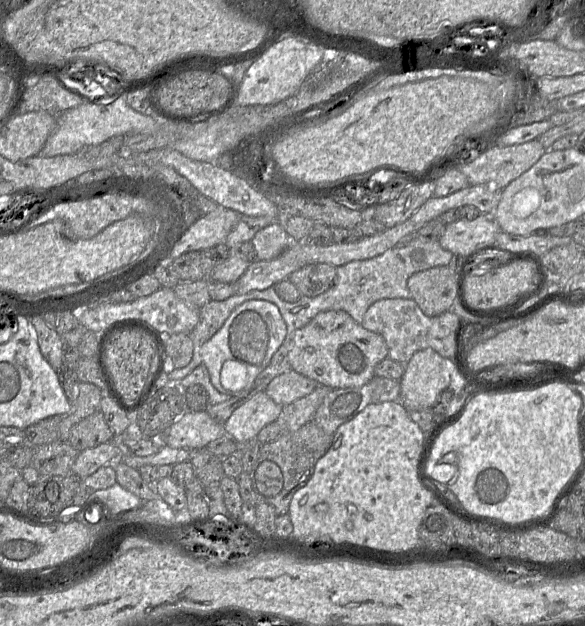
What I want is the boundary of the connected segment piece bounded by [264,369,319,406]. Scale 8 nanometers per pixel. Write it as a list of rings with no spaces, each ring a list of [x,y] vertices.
[[[290,369],[274,377],[264,392],[275,403],[285,406],[312,393],[318,386],[315,380]]]

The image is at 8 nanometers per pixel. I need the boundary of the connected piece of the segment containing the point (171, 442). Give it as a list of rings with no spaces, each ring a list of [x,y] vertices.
[[[186,411],[166,432],[165,445],[195,451],[225,434],[223,424],[215,421],[207,411]]]

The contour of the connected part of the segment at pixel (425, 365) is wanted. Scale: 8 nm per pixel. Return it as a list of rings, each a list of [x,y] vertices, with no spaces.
[[[432,348],[415,352],[405,365],[400,378],[400,401],[407,411],[432,409],[440,394],[449,387],[453,369],[458,371],[458,361],[441,356]]]

